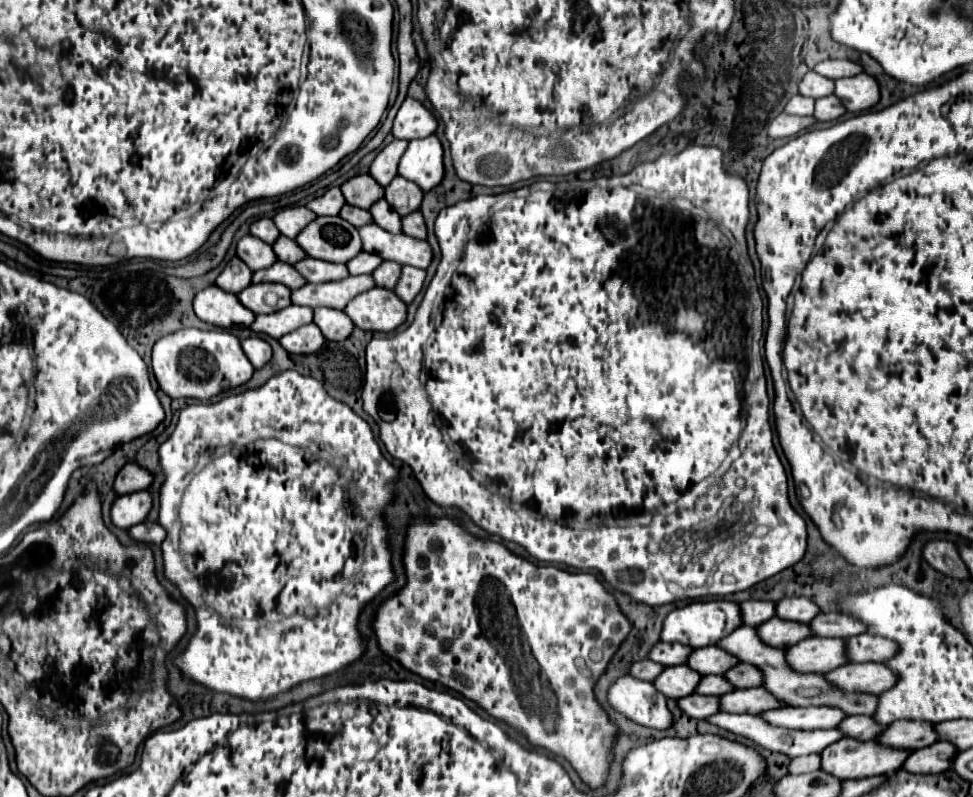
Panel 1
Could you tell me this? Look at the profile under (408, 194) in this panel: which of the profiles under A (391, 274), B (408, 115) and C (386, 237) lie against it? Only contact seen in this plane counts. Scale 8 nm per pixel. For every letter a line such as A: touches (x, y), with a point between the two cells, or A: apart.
A: apart
B: apart
C: apart

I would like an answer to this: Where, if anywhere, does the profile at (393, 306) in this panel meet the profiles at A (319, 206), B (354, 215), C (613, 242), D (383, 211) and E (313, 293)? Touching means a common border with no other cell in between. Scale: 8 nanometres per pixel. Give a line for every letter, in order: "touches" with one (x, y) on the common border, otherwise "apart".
A: apart
B: apart
C: touches (385, 334)
D: apart
E: touches (358, 295)

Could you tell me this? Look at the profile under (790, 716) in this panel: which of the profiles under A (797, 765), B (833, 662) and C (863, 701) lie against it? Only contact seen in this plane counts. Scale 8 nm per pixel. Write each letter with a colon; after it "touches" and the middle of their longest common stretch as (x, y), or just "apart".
A: apart
B: apart
C: touches (819, 706)

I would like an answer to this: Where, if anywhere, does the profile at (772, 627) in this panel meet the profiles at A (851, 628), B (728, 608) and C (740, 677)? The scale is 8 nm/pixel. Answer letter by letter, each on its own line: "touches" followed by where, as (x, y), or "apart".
A: touches (810, 630)
B: apart
C: apart

